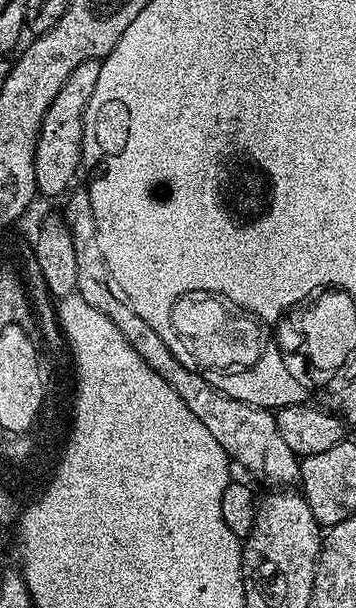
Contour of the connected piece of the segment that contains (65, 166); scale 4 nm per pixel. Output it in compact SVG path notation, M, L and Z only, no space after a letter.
M84 60L72 76L56 92L56 100L48 108L48 112L42 121L42 131L38 137L38 147L34 157L34 171L36 172L36 184L38 194L54 198L57 194L65 195L71 189L74 177L82 166L82 118L88 108L88 100L92 100L92 92L96 88L96 80L100 77L99 60Z

